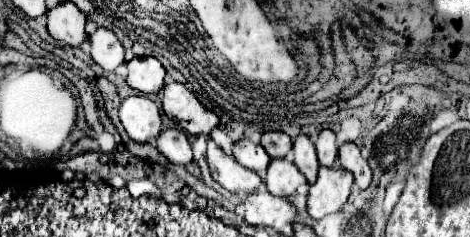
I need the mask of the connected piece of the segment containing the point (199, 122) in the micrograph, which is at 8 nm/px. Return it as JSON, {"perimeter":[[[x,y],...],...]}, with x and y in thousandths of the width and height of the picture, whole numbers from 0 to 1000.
{"perimeter":[[[383,350],[349,359],[345,460],[357,502],[374,511],[383,544],[404,570],[447,570],[447,553],[464,536],[464,494]]]}

